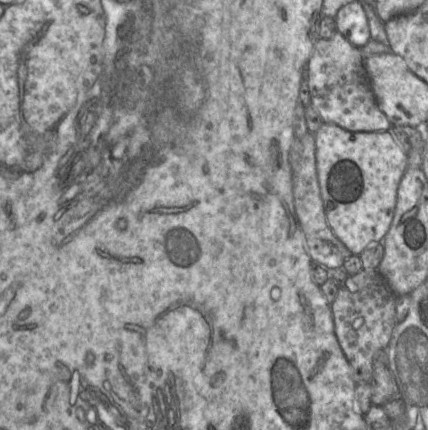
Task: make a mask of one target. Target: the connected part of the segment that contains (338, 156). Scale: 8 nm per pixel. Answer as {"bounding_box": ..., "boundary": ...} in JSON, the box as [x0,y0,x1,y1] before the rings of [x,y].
{"bounding_box":[314,123,408,256],"boundary":[[[323,123],[314,133],[316,170],[326,220],[335,236],[351,254],[359,256],[368,246],[382,243],[390,229],[398,186],[407,169],[408,157],[391,131],[350,132],[337,125]]]}

